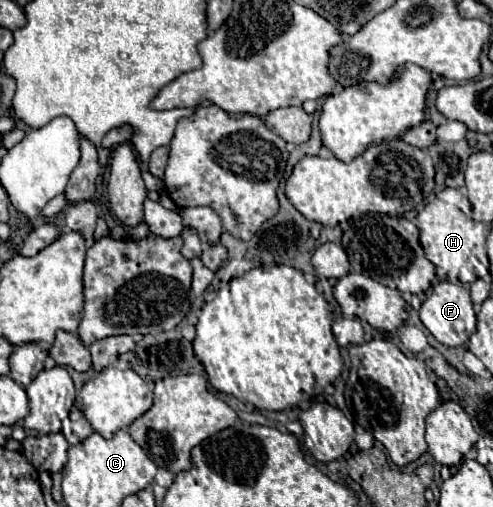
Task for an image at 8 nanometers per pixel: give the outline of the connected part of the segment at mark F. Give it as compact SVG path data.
M449 281L437 283L433 287L433 293L423 301L423 305L419 309L419 317L421 317L423 325L431 331L431 335L447 347L465 345L477 329L477 317L475 317L473 303L469 297L469 289L465 289L461 285L453 285Z

